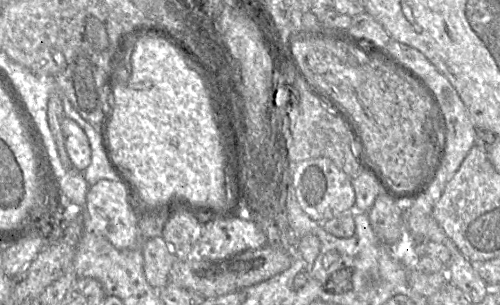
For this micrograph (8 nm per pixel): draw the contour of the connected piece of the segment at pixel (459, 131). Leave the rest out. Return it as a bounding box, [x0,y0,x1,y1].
[410,70,475,214]

